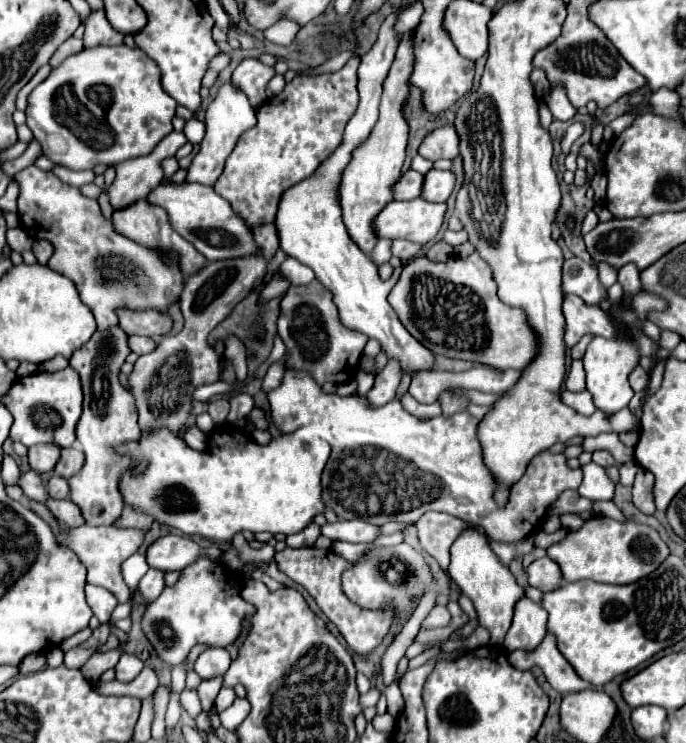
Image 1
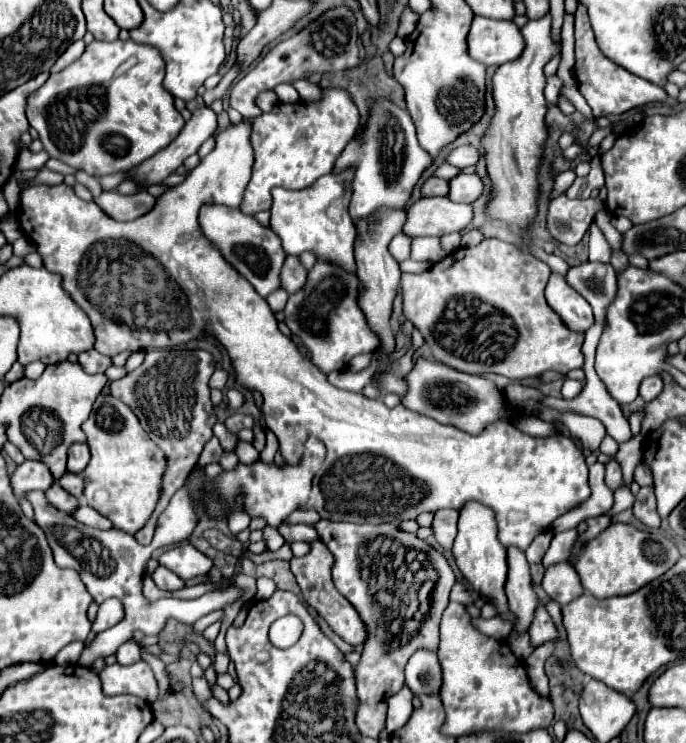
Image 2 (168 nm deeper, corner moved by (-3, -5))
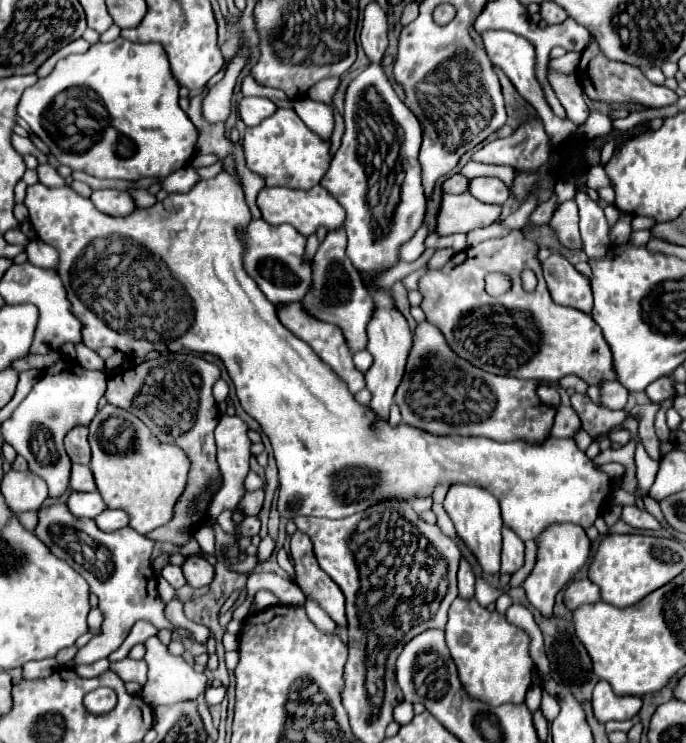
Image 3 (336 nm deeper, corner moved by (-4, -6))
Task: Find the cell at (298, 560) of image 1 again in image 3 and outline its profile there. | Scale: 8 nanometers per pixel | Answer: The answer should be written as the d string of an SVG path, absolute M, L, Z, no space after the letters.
M300 530L292 534L290 554L296 568L296 584L302 588L302 592L314 598L336 624L346 626L344 594L338 584L332 582L332 578L318 566L310 538Z

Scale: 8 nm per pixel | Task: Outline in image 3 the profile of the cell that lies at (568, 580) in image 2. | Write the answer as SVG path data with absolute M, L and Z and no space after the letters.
M588 578L584 580L574 580L566 592L564 592L564 604L568 610L576 610L584 604L594 604L594 602L600 602L600 588L590 582Z

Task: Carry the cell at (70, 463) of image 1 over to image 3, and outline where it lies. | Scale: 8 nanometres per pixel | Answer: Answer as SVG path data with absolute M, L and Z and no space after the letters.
M76 426L64 438L66 452L72 462L90 464L90 446L88 446L88 426Z

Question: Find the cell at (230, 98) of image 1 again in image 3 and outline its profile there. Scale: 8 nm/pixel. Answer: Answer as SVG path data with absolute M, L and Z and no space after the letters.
M222 172L216 178L200 180L186 194L170 194L164 202L156 202L146 210L134 210L128 216L102 214L70 186L48 188L40 182L28 186L24 204L36 236L60 254L58 276L64 282L72 314L82 322L82 342L88 348L110 346L130 358L144 356L150 350L176 352L184 348L198 354L214 354L224 362L242 408L258 420L272 442L280 472L280 516L346 518L386 498L410 502L416 494L432 496L434 486L440 482L448 486L454 482L474 484L492 492L500 502L504 524L522 540L536 538L552 522L574 522L590 528L606 509L612 496L612 486L608 486L610 476L600 472L572 438L550 438L544 444L524 444L522 440L496 442L490 438L432 436L404 422L396 428L388 422L372 422L372 412L354 400L346 384L336 378L304 340L280 324L276 306L266 300L258 284L244 270L242 256L246 244L240 232L246 230L252 216L238 176Z

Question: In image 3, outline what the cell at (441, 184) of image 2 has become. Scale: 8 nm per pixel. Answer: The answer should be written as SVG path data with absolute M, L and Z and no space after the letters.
M454 174L452 178L448 178L444 182L444 192L448 192L448 194L464 194L464 192L468 192L468 184L470 184L470 178L466 178L464 174Z

